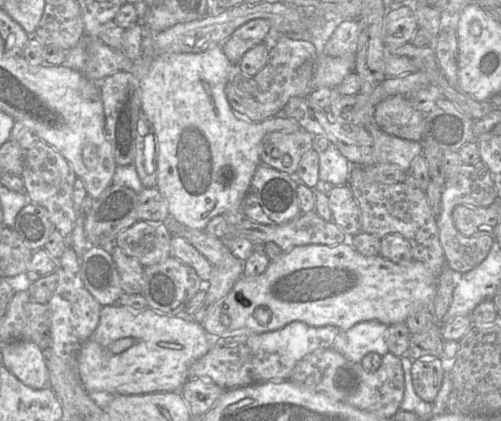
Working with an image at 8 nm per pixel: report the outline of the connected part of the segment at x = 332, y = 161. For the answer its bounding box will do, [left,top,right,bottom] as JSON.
[319,142,352,186]

